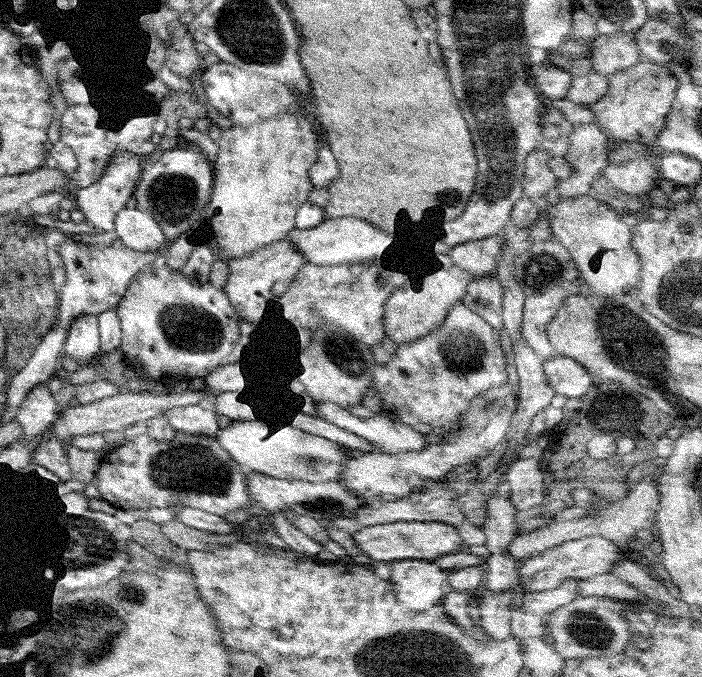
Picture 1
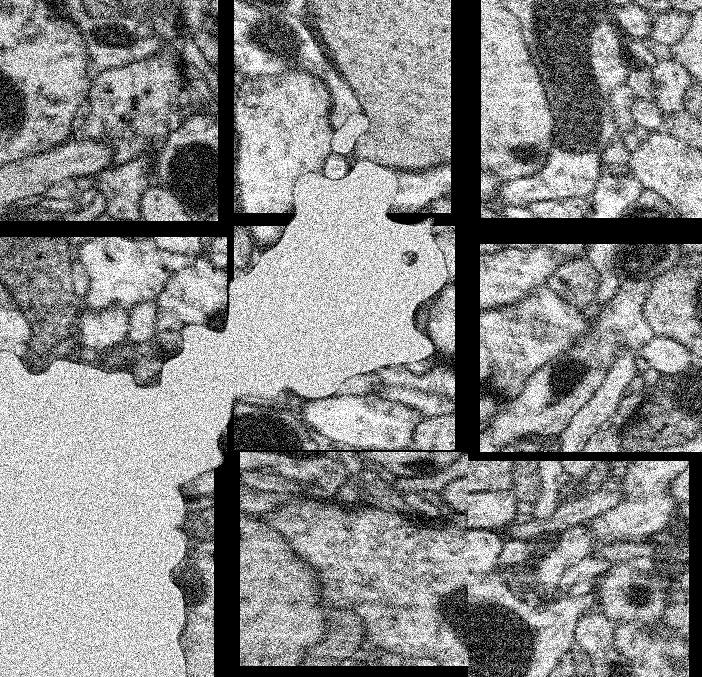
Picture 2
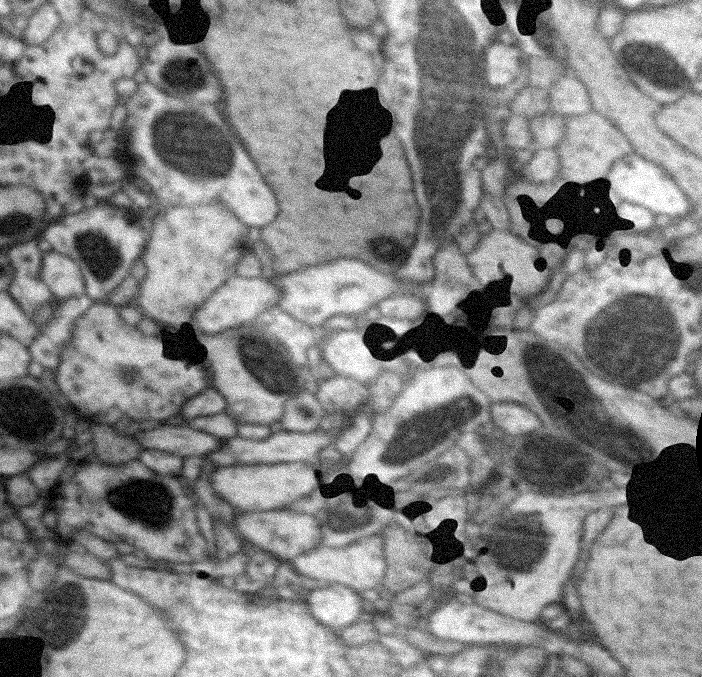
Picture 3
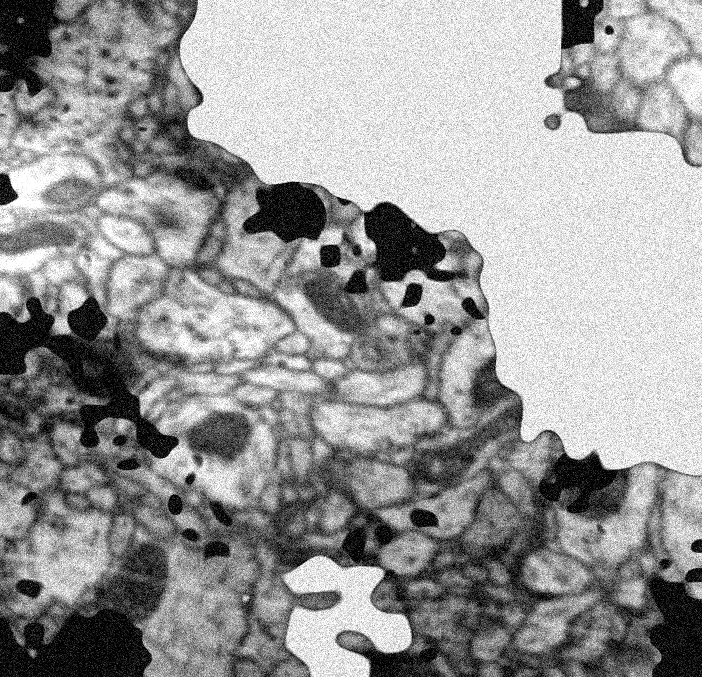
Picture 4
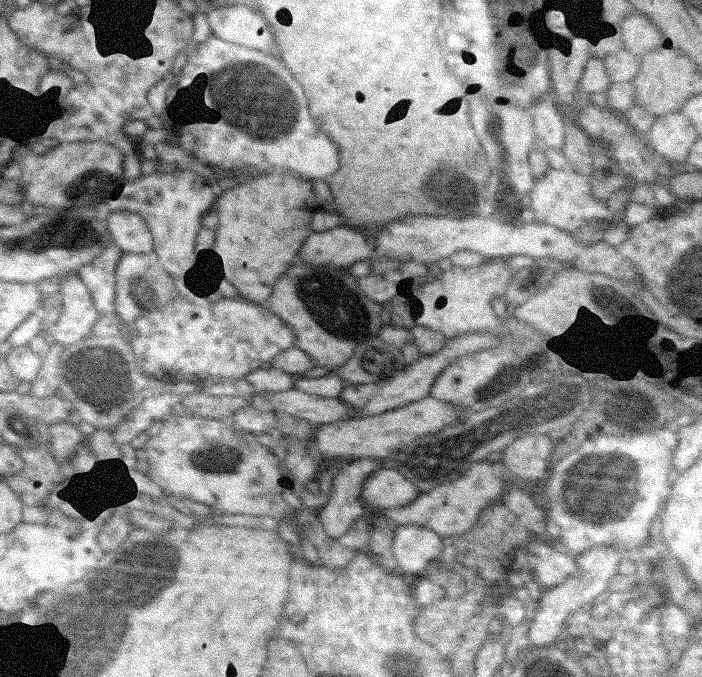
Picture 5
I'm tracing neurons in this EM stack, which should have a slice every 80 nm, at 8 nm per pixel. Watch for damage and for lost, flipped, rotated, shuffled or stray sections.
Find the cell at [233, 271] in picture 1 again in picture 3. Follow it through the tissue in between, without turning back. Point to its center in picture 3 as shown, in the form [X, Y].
[239, 303]

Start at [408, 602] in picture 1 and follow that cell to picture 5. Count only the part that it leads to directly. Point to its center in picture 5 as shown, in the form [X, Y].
[415, 549]

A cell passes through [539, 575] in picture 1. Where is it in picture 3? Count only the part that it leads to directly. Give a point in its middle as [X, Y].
[523, 558]

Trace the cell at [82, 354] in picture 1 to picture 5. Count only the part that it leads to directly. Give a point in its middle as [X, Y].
[79, 317]

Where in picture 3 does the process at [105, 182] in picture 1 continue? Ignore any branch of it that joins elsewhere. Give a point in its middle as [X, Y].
[28, 290]

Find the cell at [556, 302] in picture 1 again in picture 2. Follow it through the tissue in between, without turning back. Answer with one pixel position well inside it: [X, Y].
[564, 386]

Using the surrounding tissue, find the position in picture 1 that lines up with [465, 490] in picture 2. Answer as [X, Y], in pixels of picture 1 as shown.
[386, 536]

